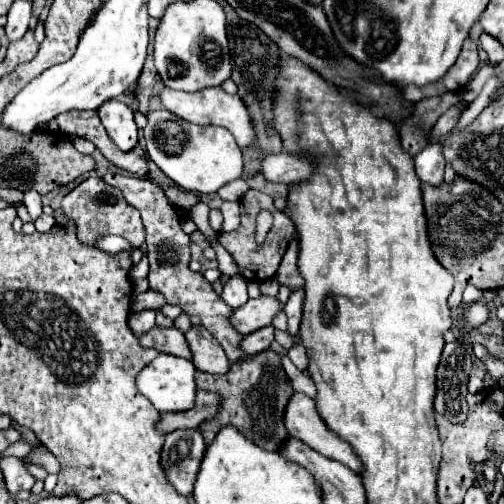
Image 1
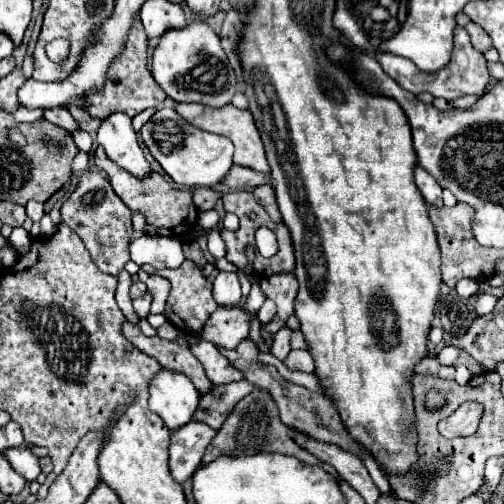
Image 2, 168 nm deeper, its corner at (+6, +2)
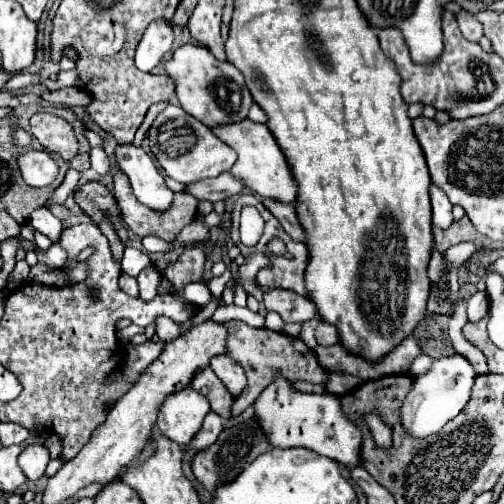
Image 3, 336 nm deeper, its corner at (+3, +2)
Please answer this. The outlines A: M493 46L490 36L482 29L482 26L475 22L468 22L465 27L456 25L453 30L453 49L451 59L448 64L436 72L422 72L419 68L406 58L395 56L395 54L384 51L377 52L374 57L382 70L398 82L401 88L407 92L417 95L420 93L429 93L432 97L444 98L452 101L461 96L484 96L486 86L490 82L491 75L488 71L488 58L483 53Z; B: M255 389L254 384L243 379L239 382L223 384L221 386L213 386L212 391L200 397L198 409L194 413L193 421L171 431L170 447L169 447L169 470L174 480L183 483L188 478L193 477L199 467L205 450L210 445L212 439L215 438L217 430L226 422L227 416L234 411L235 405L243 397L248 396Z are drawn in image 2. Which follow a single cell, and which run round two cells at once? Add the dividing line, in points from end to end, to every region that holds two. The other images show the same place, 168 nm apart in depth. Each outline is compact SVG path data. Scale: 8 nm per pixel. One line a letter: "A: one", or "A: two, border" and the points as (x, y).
A: two, border (465, 27), (471, 45), (482, 53)
B: two, border (193, 421), (202, 421), (216, 430)

